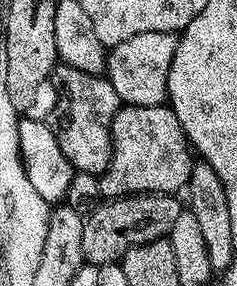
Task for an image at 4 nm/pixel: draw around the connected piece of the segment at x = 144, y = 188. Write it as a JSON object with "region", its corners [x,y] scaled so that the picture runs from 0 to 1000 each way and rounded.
{"region":[[[511,367],[464,448],[506,448],[506,668],[523,682],[743,678],[789,654],[819,538],[722,371]]]}

